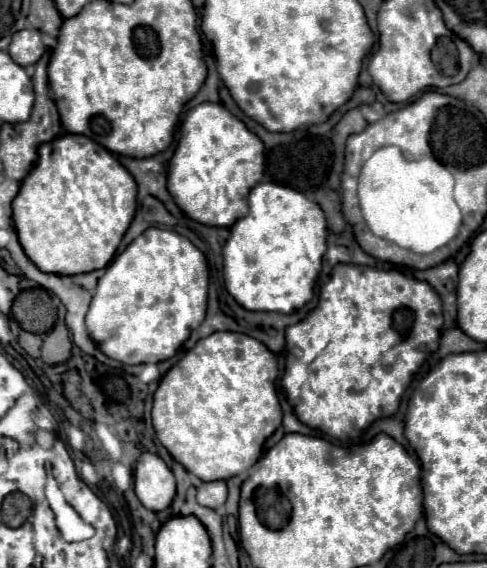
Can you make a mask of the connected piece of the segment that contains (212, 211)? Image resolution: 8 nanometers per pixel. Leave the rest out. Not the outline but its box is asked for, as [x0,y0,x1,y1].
[167,102,265,226]

